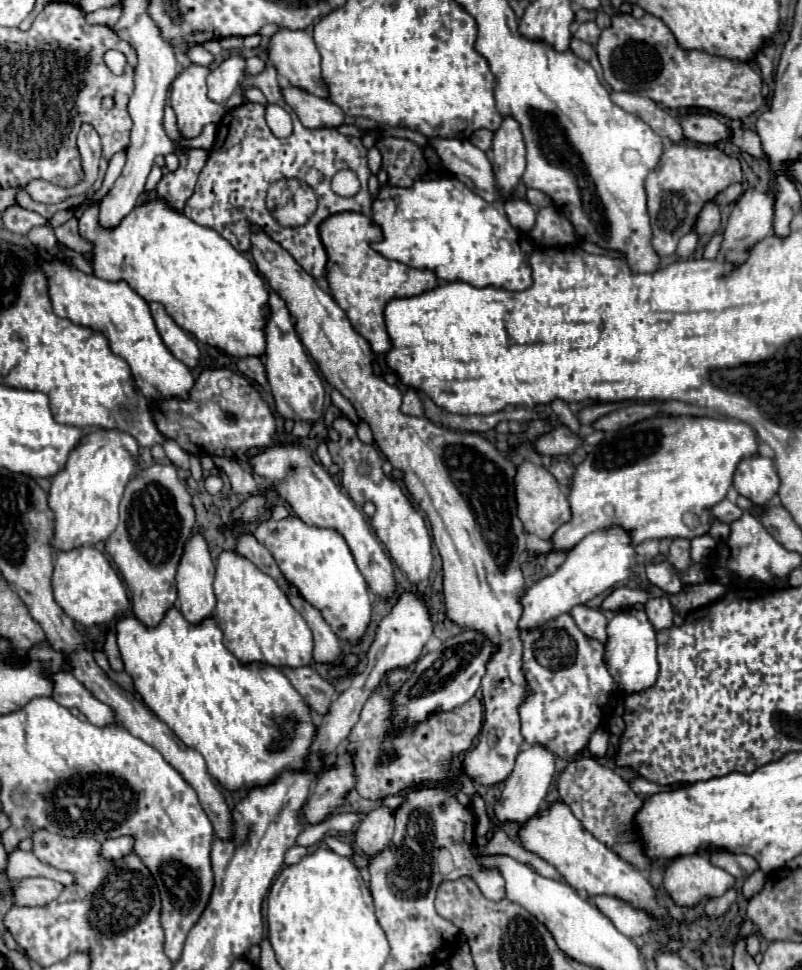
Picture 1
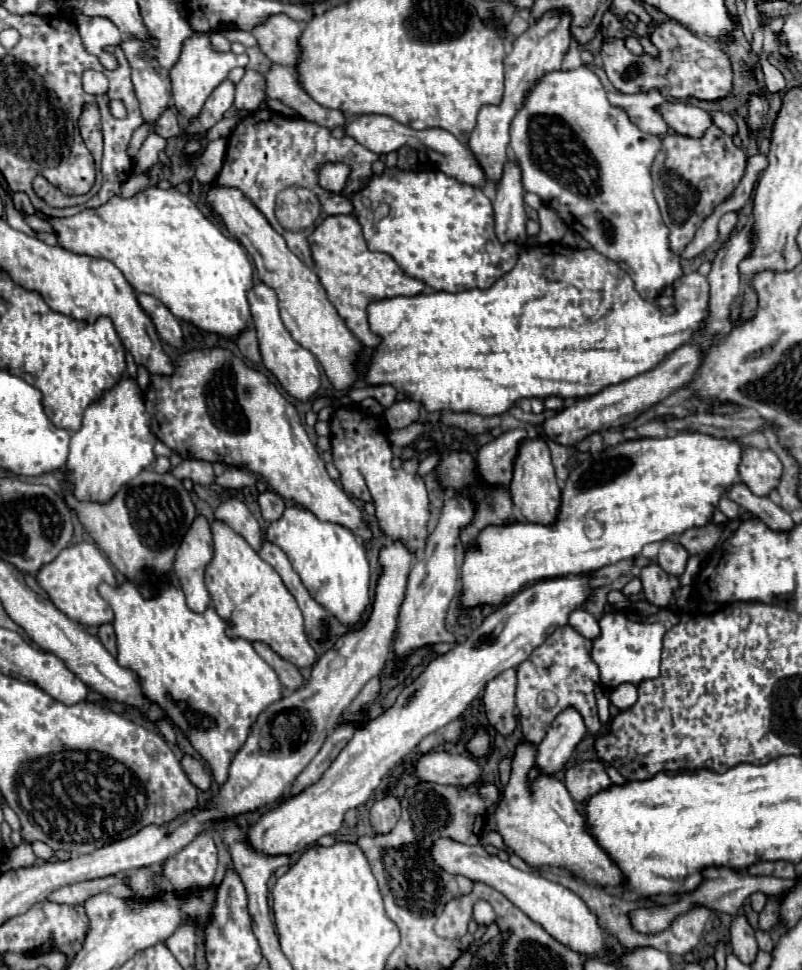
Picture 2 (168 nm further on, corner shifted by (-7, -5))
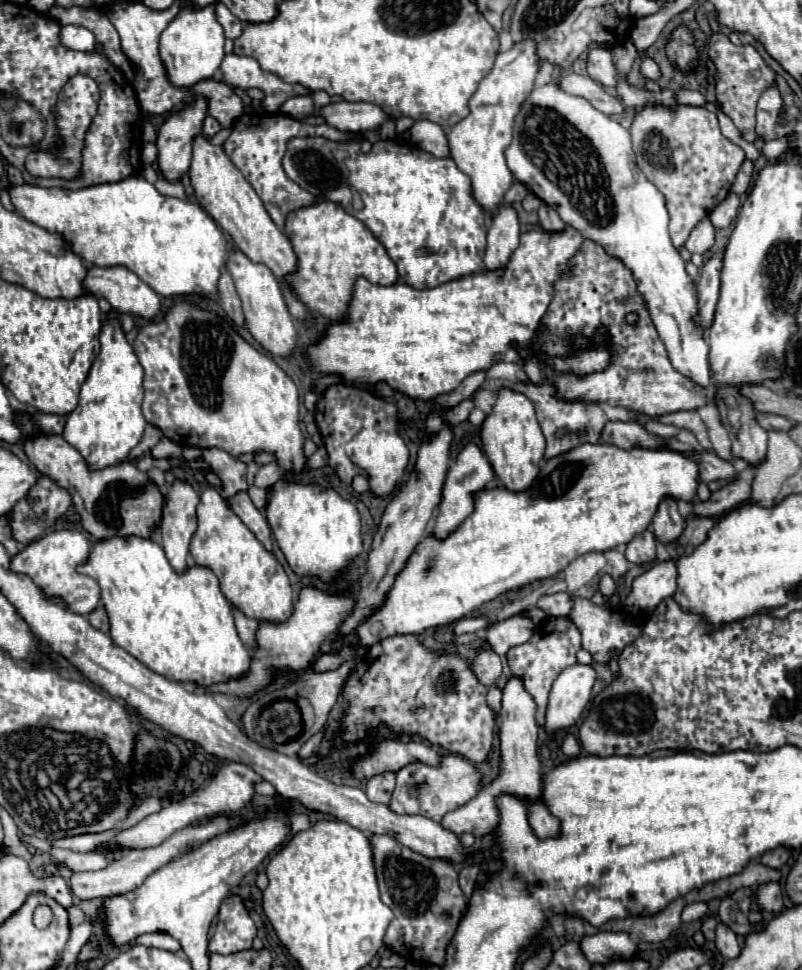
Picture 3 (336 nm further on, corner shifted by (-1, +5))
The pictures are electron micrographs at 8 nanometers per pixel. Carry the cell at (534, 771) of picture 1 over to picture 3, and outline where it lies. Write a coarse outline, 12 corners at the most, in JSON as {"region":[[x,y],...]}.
{"region":[[589,665],[567,667],[553,683],[547,743],[581,717],[595,683]]}

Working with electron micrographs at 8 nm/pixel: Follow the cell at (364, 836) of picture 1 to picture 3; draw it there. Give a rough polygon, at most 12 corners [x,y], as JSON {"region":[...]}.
{"region":[[381,773],[367,781],[369,801],[389,805],[395,773]]}

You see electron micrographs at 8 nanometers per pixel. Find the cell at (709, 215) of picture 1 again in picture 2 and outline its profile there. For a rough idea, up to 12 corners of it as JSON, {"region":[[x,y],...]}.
{"region":[[725,213],[719,221],[719,235],[729,237],[739,213]]}

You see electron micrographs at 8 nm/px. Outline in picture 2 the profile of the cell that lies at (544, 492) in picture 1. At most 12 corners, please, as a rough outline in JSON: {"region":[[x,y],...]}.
{"region":[[543,439],[521,441],[513,505],[525,521],[557,519],[561,489]]}

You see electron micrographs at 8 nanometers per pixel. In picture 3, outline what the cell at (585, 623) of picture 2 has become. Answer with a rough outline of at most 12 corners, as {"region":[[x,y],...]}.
{"region":[[569,593],[545,595],[537,607],[551,617],[567,617],[573,609]]}

